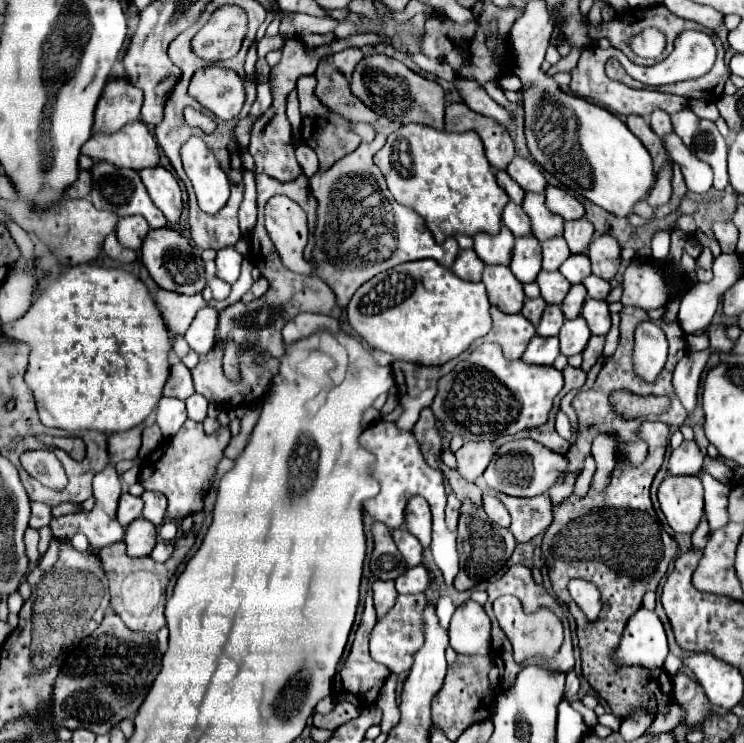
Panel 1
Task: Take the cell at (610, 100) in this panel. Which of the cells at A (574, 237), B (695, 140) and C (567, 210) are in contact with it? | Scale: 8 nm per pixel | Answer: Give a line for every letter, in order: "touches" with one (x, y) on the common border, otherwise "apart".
A: apart
B: touches (679, 110)
C: apart

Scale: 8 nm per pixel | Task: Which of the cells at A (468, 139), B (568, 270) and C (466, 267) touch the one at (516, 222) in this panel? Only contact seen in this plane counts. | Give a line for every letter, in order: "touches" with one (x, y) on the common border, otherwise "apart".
A: touches (502, 212)
B: apart
C: apart

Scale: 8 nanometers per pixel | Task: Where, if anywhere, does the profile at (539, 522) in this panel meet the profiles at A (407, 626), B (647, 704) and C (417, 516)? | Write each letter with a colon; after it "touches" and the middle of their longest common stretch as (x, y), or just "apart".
A: apart
B: touches (551, 520)
C: apart

